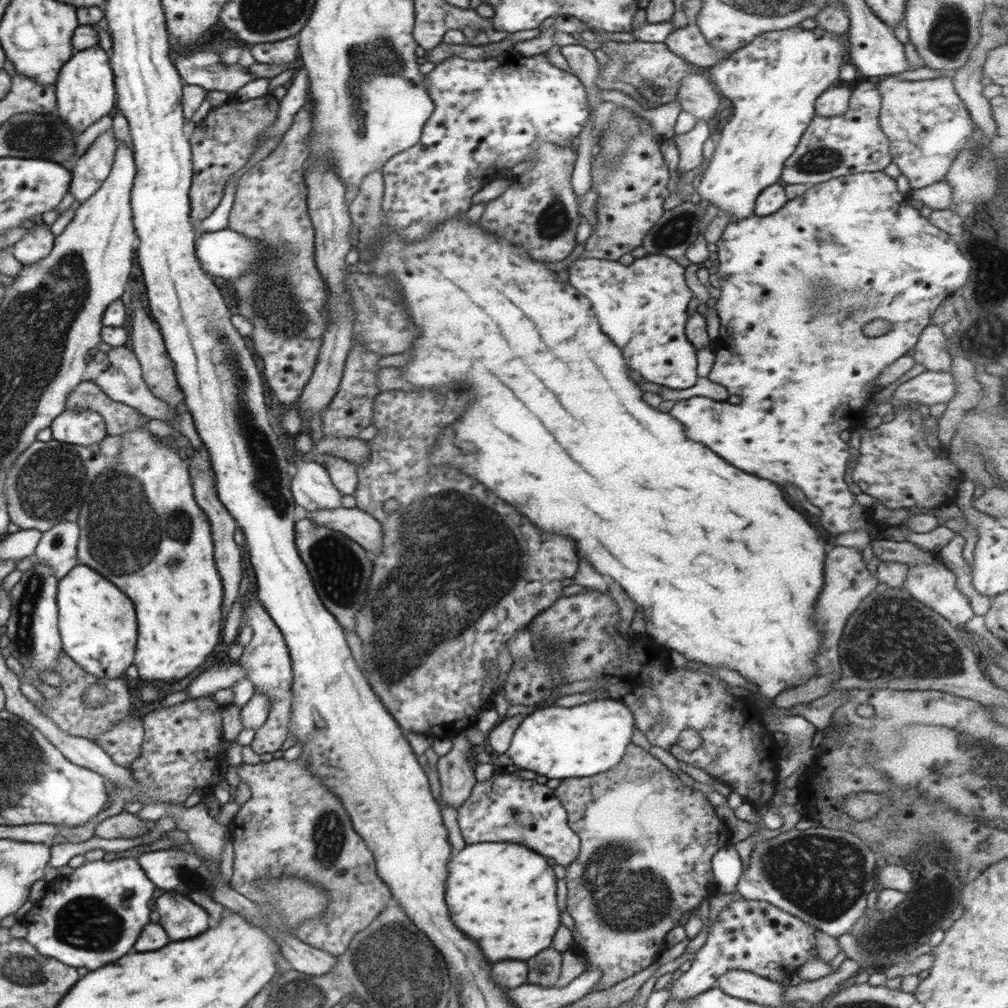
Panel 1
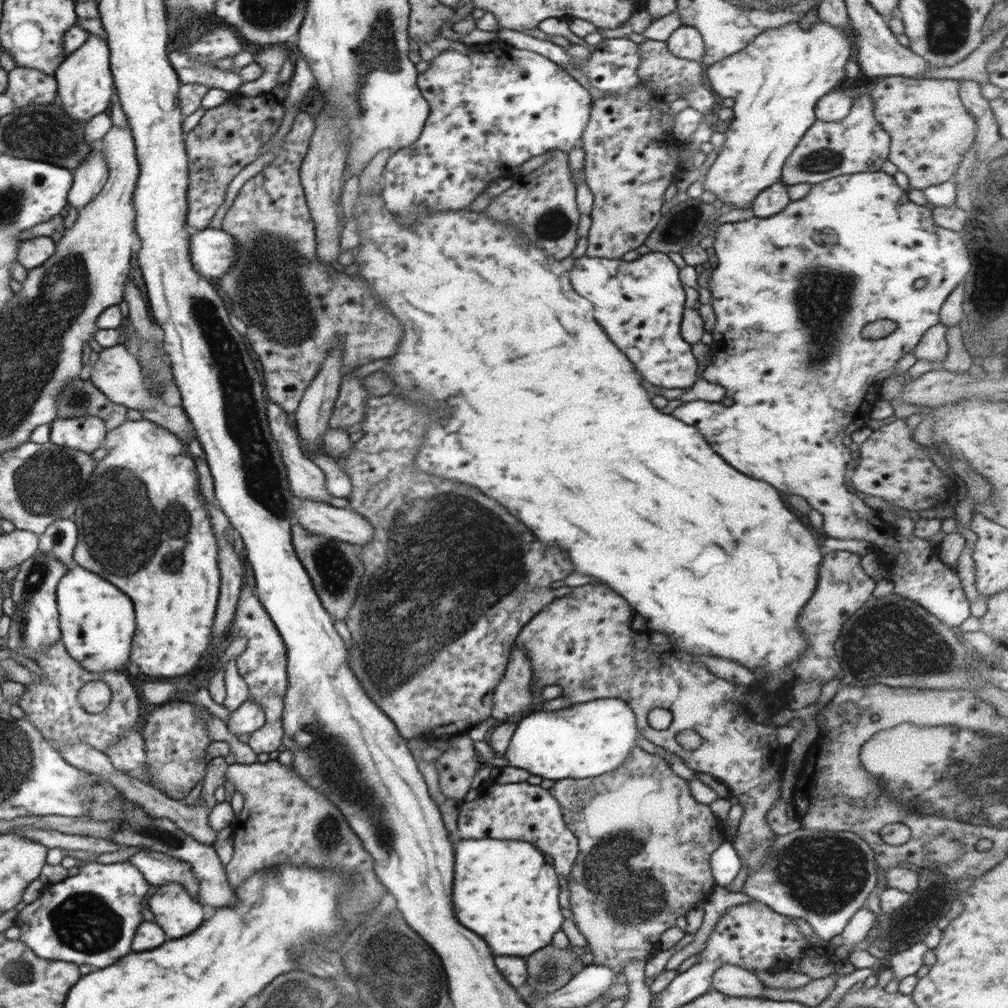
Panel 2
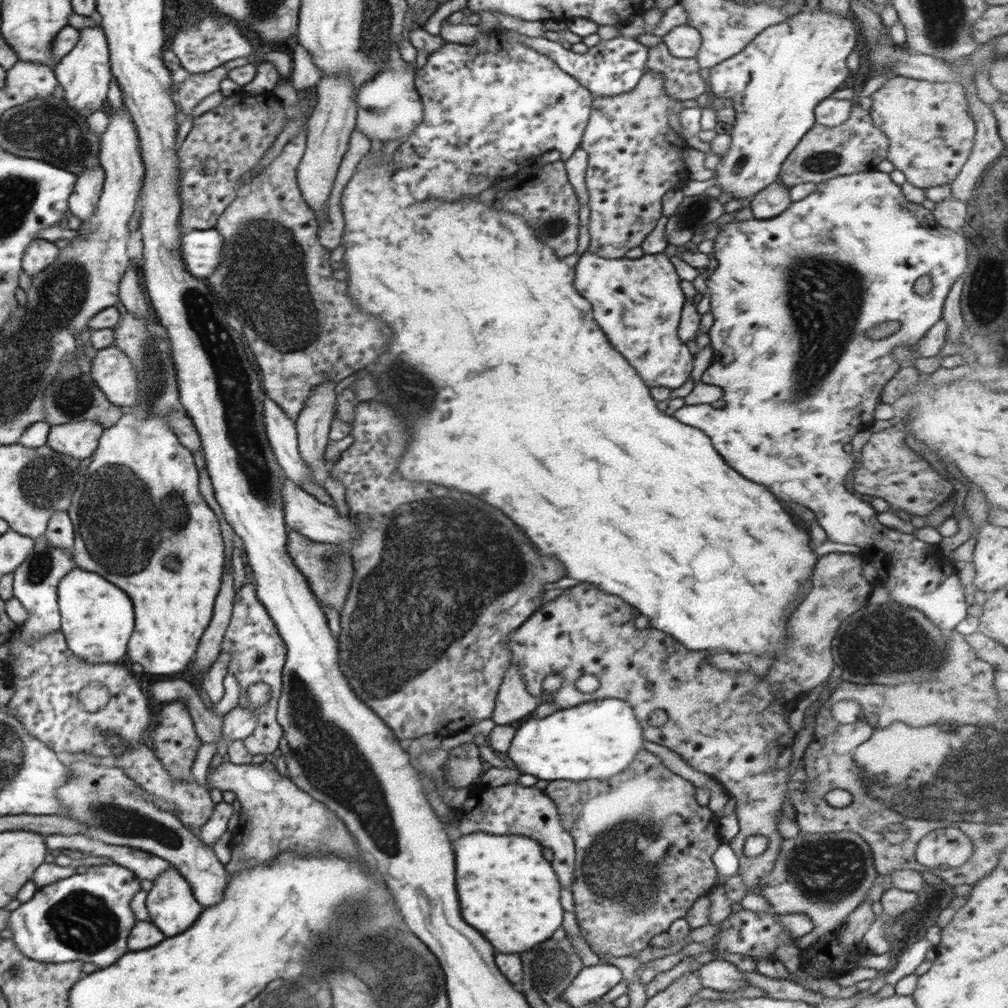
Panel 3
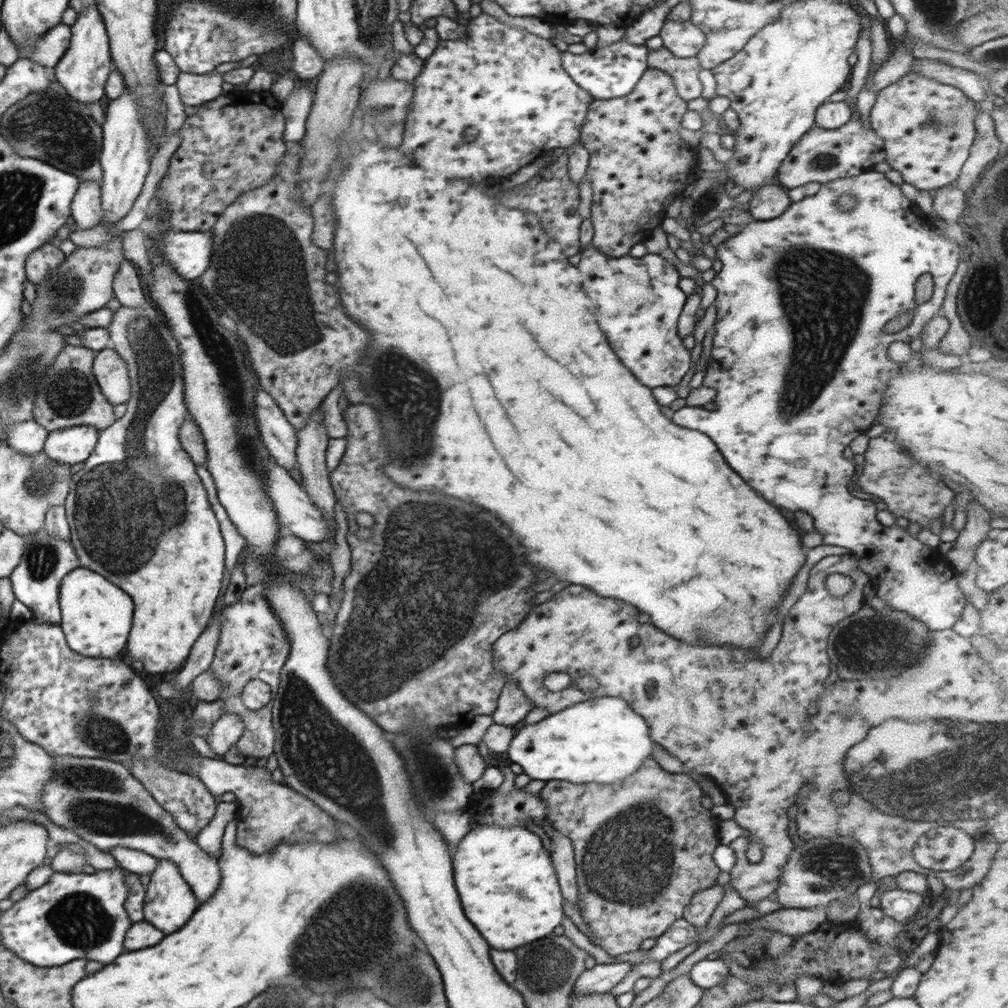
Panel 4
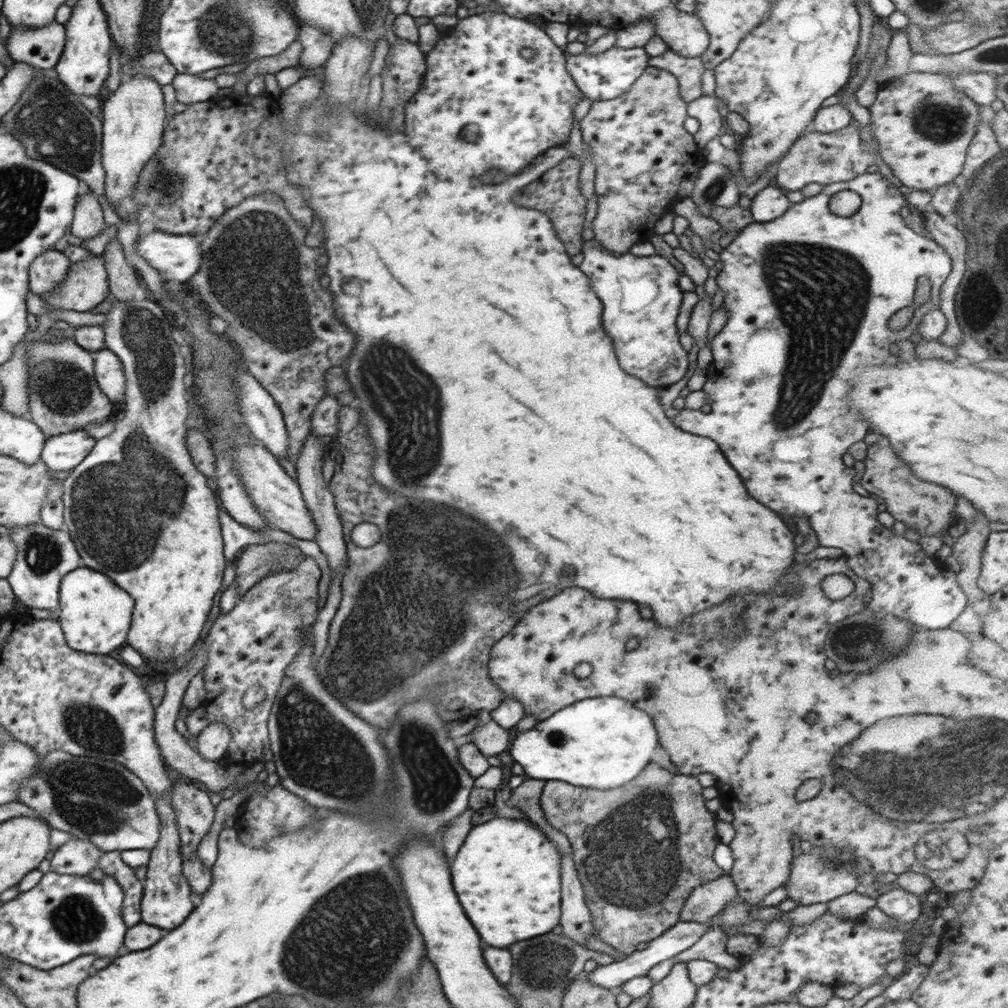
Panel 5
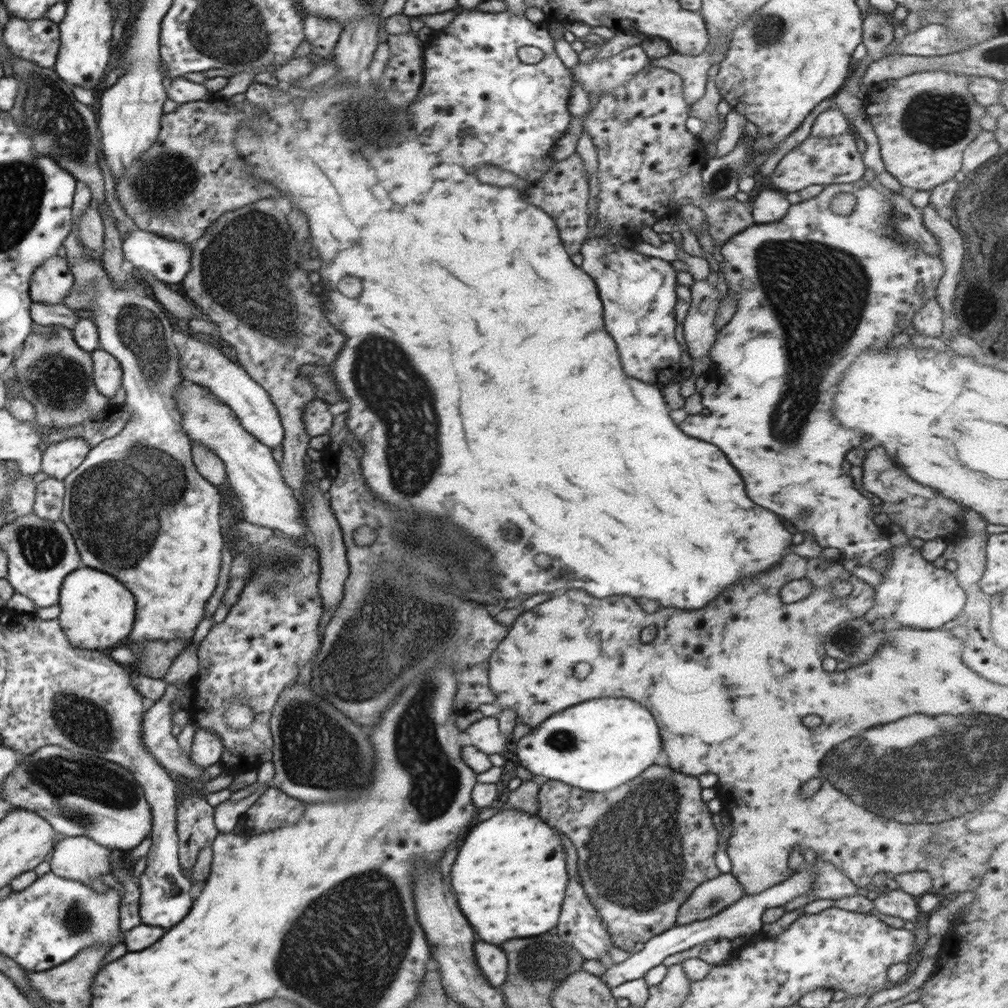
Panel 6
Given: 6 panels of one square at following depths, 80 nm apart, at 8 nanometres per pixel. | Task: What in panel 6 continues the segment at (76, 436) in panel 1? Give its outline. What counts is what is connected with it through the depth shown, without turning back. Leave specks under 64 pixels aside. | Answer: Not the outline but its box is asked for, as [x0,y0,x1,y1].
[41,436,91,481]

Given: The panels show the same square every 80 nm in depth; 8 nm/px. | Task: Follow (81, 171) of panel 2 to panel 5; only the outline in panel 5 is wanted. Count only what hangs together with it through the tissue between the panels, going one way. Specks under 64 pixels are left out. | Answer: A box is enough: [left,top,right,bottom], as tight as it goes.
[72,190,106,239]

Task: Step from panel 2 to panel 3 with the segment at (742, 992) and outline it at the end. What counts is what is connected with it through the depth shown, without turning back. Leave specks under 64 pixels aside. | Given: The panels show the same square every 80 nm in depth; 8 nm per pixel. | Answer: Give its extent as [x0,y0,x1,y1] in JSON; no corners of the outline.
[695,960,751,991]

